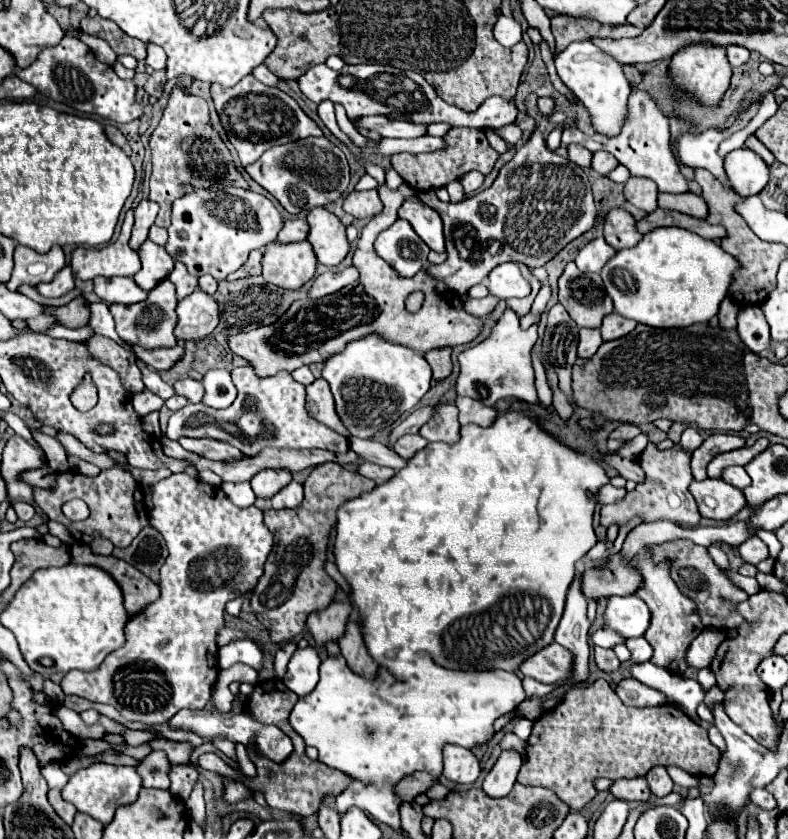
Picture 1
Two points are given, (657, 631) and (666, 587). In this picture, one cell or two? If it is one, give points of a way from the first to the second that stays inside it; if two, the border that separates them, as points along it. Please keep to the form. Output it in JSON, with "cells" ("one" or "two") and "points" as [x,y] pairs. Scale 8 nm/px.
{"cells":"one","points":[[662,609]]}

